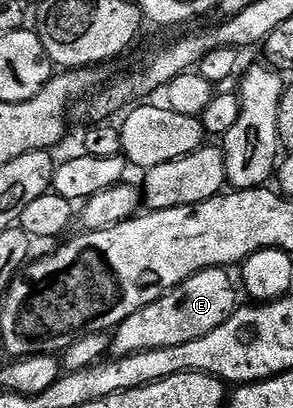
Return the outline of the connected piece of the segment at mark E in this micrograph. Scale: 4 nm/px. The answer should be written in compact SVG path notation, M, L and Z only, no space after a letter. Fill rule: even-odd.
M205 268L199 274L195 274L191 278L187 278L186 280L184 280L184 282L182 282L182 284L172 288L172 290L170 290L167 294L163 294L162 296L160 296L155 302L151 302L147 306L143 306L135 314L131 314L128 318L126 318L125 321L123 321L121 324L117 325L115 331L112 333L112 336L111 336L111 352L112 352L112 355L114 357L130 356L131 354L135 354L136 352L142 352L143 350L159 350L163 346L180 346L180 344L183 343L183 342L195 342L195 338L203 338L203 334L211 334L211 330L215 330L215 326L223 326L223 322L227 322L227 318L231 318L231 314L233 312L236 312L238 307L239 307L239 301L237 301L237 288L238 288L238 285L235 283L235 280L234 280L235 285L233 285L233 280L232 280L231 277L228 276L229 274L230 273L228 271L226 271L226 269L223 269L223 268Z

